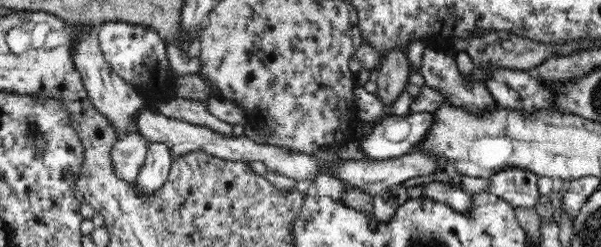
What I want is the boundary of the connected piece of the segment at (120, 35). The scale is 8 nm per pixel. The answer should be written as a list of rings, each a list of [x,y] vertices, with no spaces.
[[[106,22],[97,27],[97,33],[99,47],[106,62],[112,67],[114,73],[128,84],[136,84],[136,82],[146,84],[148,82],[148,72],[170,72],[170,76],[172,76],[172,70],[168,66],[168,58],[166,58],[166,52],[164,52],[163,38],[153,28],[138,24]]]

